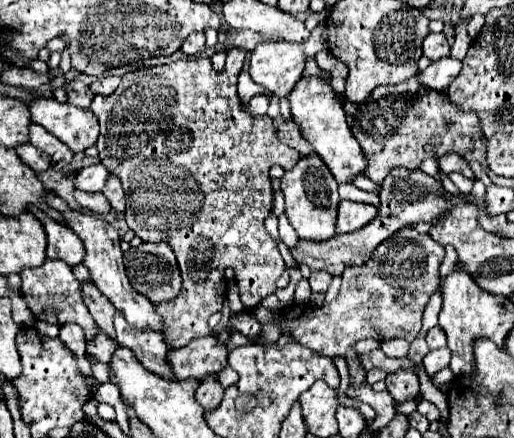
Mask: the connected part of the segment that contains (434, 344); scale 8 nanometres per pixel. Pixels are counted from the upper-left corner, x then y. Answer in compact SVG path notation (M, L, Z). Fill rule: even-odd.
M439 325L437 327L433 327L433 329L429 329L429 333L427 333L427 345L429 345L429 349L441 349L441 347L445 347L445 337L443 337L443 329L439 329Z

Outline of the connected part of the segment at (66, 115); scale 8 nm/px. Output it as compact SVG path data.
M45 97L31 101L29 109L33 123L45 127L75 153L95 145L99 137L99 121L89 109L79 109L71 103L59 103L57 99Z

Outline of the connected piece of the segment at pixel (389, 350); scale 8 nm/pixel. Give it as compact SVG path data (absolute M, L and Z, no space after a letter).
M389 339L381 343L381 349L387 357L405 357L409 351L409 343L405 343L403 339Z

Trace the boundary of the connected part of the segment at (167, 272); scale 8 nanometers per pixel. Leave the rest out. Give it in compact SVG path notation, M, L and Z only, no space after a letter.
M141 243L139 247L131 247L125 253L125 267L131 285L151 299L153 305L159 305L161 301L169 301L171 297L177 297L177 261L173 255L173 249L163 243Z

